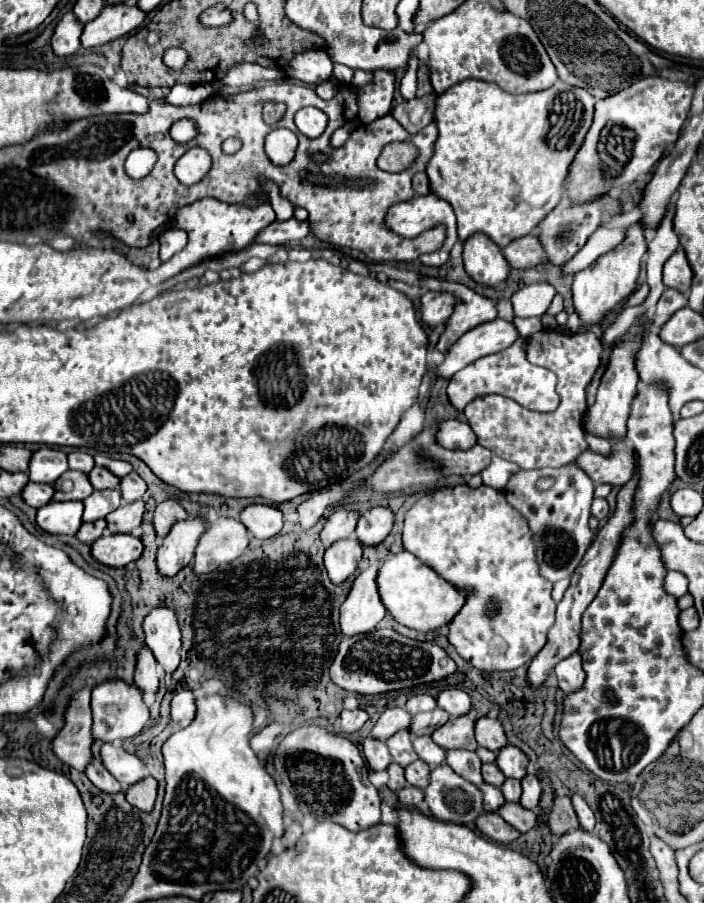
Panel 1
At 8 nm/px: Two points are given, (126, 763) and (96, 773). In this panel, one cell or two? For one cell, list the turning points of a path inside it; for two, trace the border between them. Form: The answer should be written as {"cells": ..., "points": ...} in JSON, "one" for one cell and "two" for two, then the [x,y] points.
{"cells":"two","points":[[99,744],[100,761],[102,762],[102,765],[119,781],[119,784],[122,786],[123,792]]}

